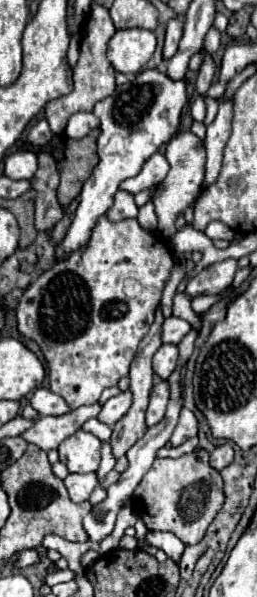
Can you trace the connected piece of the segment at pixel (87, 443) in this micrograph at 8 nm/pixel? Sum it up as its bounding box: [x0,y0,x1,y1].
[58,431,102,473]

